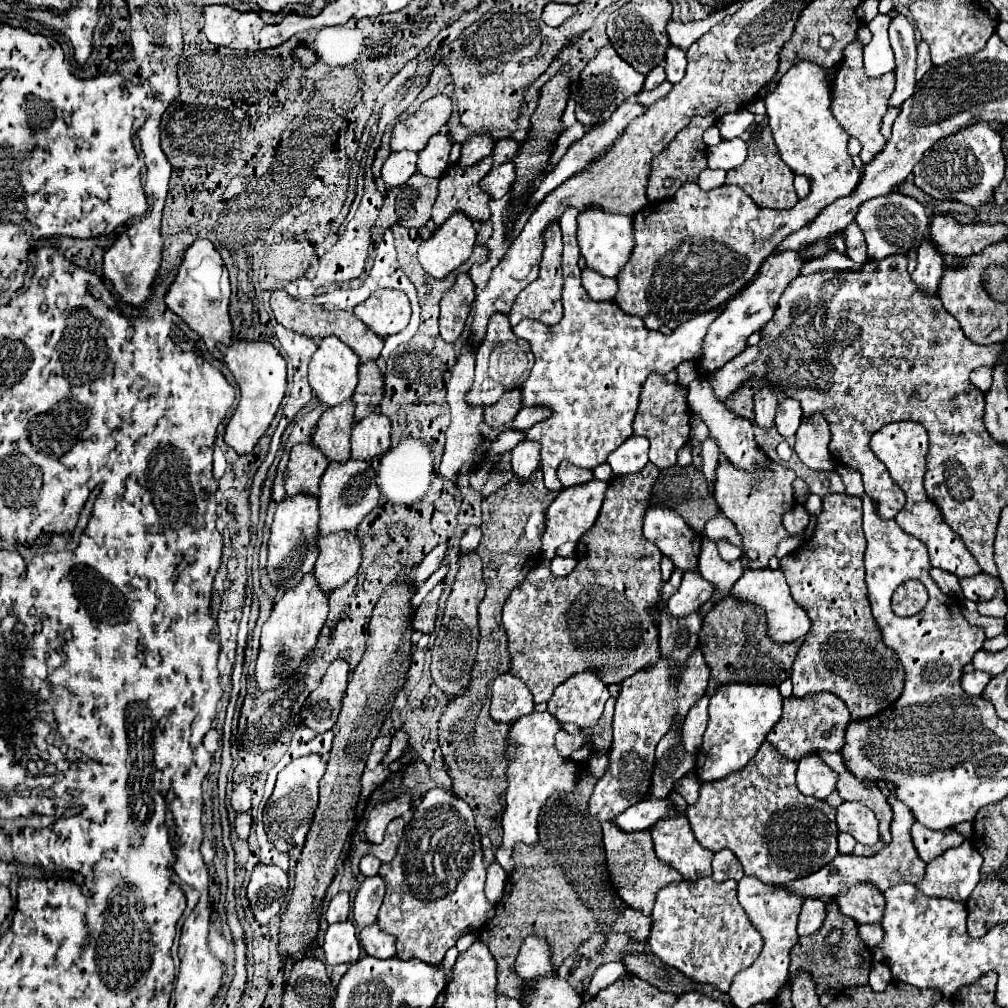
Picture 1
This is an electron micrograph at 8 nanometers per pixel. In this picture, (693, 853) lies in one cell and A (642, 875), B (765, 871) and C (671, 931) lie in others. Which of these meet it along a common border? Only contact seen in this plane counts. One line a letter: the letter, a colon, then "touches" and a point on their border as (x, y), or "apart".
A: touches (663, 860)
B: touches (693, 834)
C: touches (698, 879)

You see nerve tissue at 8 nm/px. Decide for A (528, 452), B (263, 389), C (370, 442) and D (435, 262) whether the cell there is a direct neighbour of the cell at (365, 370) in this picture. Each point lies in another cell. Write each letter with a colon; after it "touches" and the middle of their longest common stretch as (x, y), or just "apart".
A: apart
B: apart
C: touches (365, 416)
D: apart

